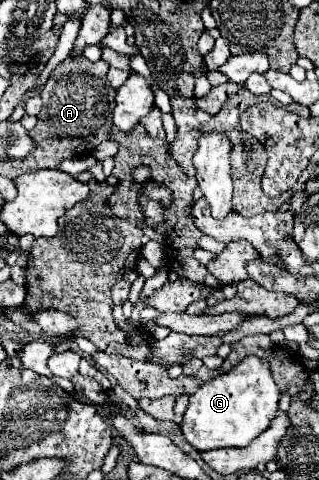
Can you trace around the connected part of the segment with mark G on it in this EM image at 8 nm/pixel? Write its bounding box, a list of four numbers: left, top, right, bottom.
[180,356,280,450]

